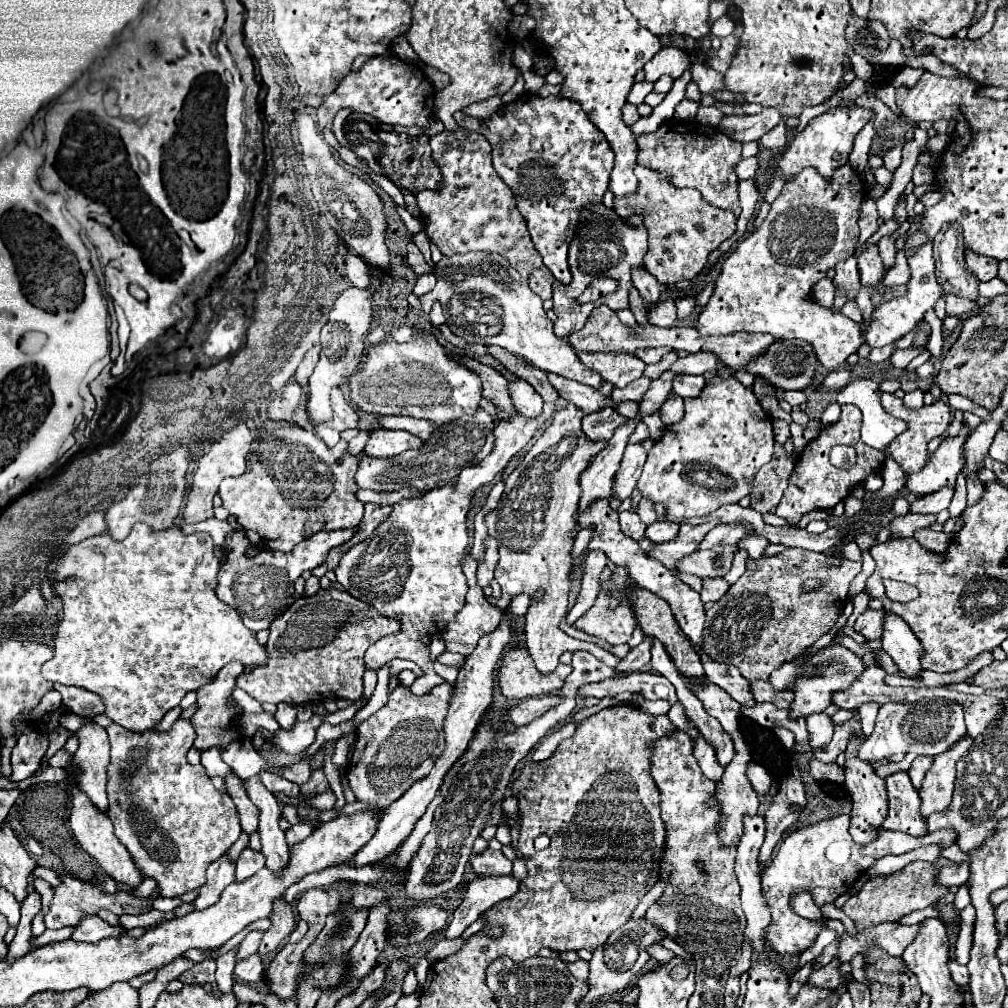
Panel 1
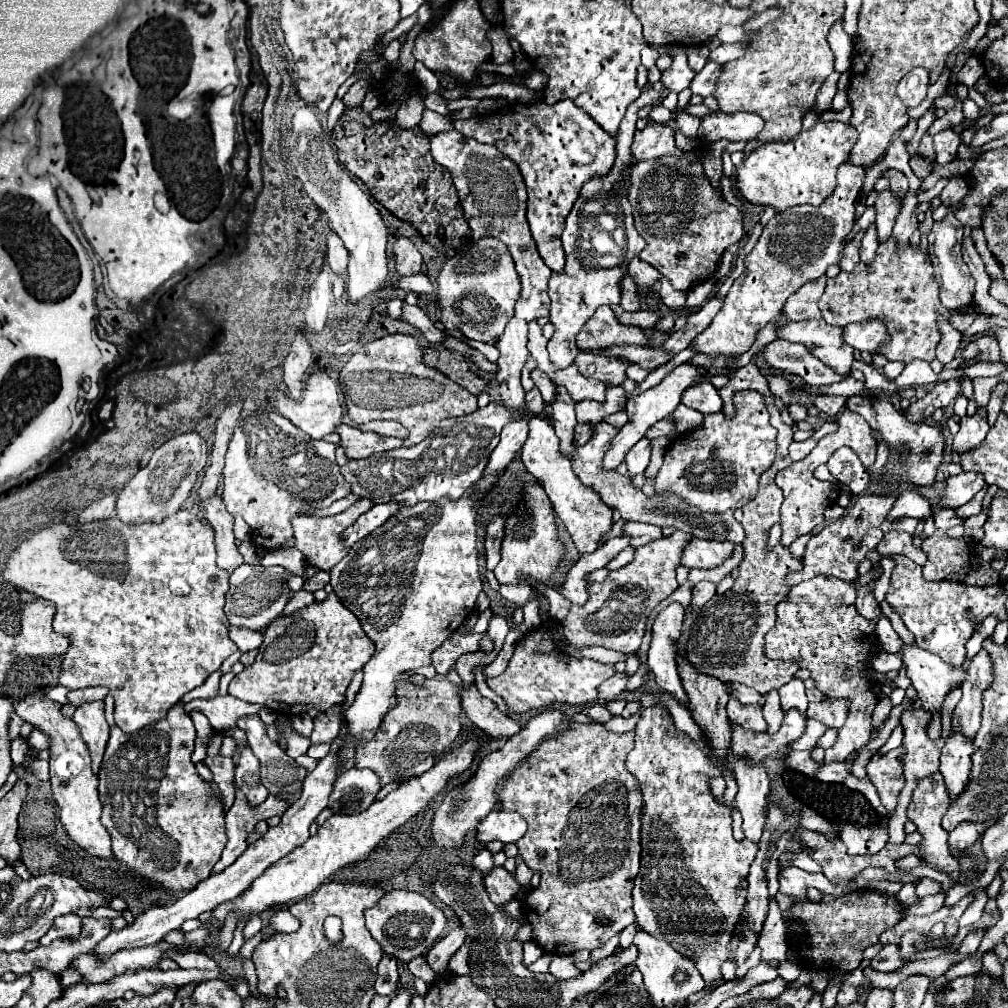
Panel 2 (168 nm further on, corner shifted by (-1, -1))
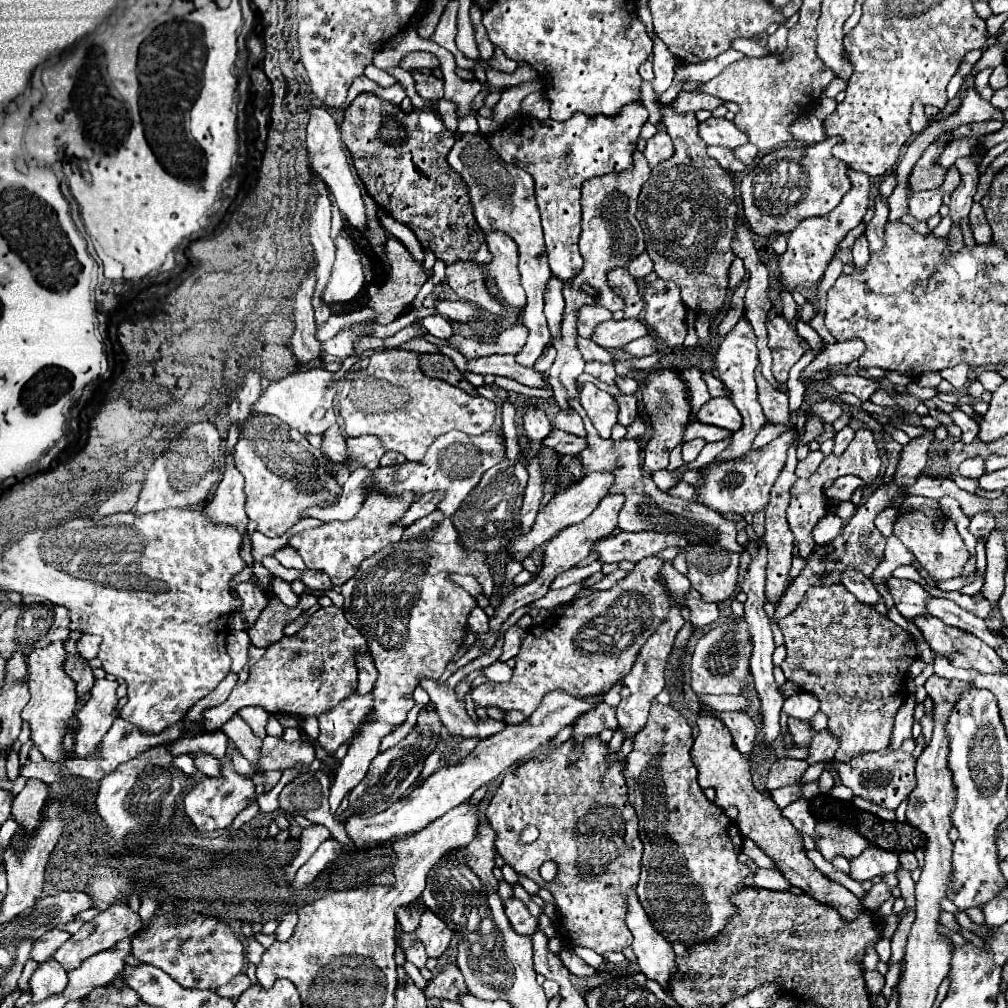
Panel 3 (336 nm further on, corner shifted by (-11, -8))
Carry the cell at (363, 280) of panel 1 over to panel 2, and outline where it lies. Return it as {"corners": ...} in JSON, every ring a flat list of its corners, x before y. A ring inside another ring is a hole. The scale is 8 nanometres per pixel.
{"corners":[[329,233,327,237,327,253,329,253,329,267,333,269,335,275,339,277,347,277,347,265,349,265,349,253,343,245,343,241,335,235,335,233]]}

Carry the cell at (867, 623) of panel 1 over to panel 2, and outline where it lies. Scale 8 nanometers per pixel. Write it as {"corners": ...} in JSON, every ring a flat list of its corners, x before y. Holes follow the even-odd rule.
{"corners":[[857,587,857,601,855,601,855,605,857,605,857,611,859,611,865,619,869,619,869,621,873,621,873,623,879,621,881,607,879,607,879,603,875,601,873,593,869,593,869,587]]}

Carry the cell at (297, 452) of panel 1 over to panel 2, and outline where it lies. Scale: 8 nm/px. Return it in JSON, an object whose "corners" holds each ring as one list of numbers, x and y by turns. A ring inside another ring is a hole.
{"corners":[[243,411,225,455,223,501,231,515,241,515,251,527,253,545,263,549,293,547,293,517,307,513,332,516,359,501,341,475,335,449,335,443,311,439,277,411]]}

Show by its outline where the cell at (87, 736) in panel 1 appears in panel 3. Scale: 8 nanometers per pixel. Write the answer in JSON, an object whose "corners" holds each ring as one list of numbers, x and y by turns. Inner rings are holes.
{"corners":[[107,678,95,680,89,700,79,708,79,732,75,734,75,754,87,756,99,748,101,738,113,724,113,710,117,706,117,682]]}

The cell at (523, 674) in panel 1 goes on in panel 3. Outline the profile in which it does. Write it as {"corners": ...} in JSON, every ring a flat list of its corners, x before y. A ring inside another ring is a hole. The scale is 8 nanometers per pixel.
{"corners":[[649,556,637,562,635,570,611,590,591,592,557,606,541,624,525,632,521,650,515,656,517,666,511,680,503,684,485,682,473,688,473,704,481,708,499,708,503,712,519,710,531,716,541,698,555,688,579,698,607,692,631,672,641,646,667,618,667,590,657,582,661,566,663,560]]}

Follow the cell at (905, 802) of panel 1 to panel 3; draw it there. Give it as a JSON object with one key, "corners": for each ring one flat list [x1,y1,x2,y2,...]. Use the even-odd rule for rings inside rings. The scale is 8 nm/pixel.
{"corners":[[907,738,897,750,881,748,881,750,861,752,847,762,831,760,831,768,839,774,839,782,847,786,855,796,861,796,877,806,895,810,915,788,915,760,911,760,913,748,915,740]]}

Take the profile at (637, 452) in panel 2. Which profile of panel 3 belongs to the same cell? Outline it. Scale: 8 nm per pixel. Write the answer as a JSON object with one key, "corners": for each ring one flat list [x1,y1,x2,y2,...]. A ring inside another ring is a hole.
{"corners":[[653,368,647,374,645,386,641,388,643,392,643,410,647,414,649,424,653,426,653,436,647,442,643,454,643,470,653,474,657,470,665,470,669,464,669,448,673,450,677,444,683,444,683,432,689,424,689,414,691,414,691,396,687,384,681,380,681,376,675,370,669,368]]}

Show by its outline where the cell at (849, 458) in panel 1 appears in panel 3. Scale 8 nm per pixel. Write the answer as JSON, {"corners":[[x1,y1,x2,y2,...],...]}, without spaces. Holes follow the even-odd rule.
{"corners":[[841,476,841,478,837,478,837,480,833,482,833,486,831,486,829,490,825,490,823,494,825,494,827,498,849,500,851,494,853,494,853,490,855,490,857,486,865,486,863,480,859,480,857,476]]}

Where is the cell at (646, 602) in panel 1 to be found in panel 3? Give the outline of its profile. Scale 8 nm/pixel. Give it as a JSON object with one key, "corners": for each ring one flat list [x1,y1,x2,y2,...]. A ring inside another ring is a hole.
{"corners":[[701,712,697,718,697,724,699,724,699,734,697,734,693,750,691,750,691,760,693,760,695,768,699,770,699,786,705,790,715,788,717,796,713,802,719,808,727,808,727,806,739,808,739,816,735,820,739,834,743,838,753,840,775,862,777,870,785,876,785,880,789,880,791,886,801,888,807,896,837,910,845,922,855,920,859,916,859,912,865,910,863,904,847,888,843,888,841,884,823,876,813,866,813,862,805,856,803,840,797,834,797,830,793,828,793,824,781,816,781,810,775,808,775,802,769,796,755,790,755,786,751,782,751,772,749,772,749,758,745,758,743,754,737,752,725,724,719,718,711,716,709,712]]}

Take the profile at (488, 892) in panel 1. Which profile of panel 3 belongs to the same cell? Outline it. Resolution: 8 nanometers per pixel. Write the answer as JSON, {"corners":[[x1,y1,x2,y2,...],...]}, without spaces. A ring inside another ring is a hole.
{"corners":[[447,966,443,972,439,972,423,990,425,998,447,998,453,1002,459,1002,461,994,469,994,467,984,463,980,463,974,457,966]]}

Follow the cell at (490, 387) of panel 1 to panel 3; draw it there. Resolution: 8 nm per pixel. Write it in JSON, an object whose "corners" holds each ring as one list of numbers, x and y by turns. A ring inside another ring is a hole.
{"corners":[[421,354,419,366,421,366,421,372,429,378,439,378,453,386,459,386,467,394,477,394,477,388,471,382,467,382,467,378,455,368,451,358,443,356,443,354]]}

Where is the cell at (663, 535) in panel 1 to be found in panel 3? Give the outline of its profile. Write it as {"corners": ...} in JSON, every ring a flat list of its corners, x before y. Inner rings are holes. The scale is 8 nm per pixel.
{"corners":[[621,532,611,538,597,540,593,552,601,564,631,560,639,562,641,558,655,556,669,546,687,546,687,538,677,534,651,534,651,532]]}

